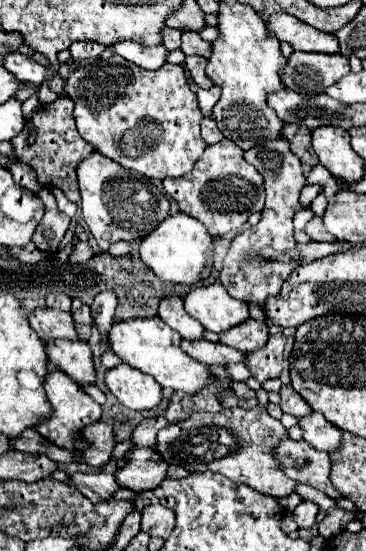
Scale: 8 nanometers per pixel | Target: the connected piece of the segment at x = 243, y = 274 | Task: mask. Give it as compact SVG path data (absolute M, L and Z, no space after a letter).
M274 140L274 142L266 142L264 146L256 146L256 148L248 150L244 154L244 158L254 168L258 168L258 172L264 178L266 206L262 210L262 220L232 240L232 246L224 258L224 266L220 270L220 282L232 298L238 298L248 304L254 302L260 308L264 308L266 300L270 296L278 296L286 278L300 264L280 264L276 260L266 260L260 254L260 250L266 246L272 246L278 252L290 252L290 248L296 248L298 242L294 238L292 218L298 210L302 210L300 190L304 188L306 178L304 178L298 156L294 156L294 152L290 152L290 144L286 144L286 140Z

